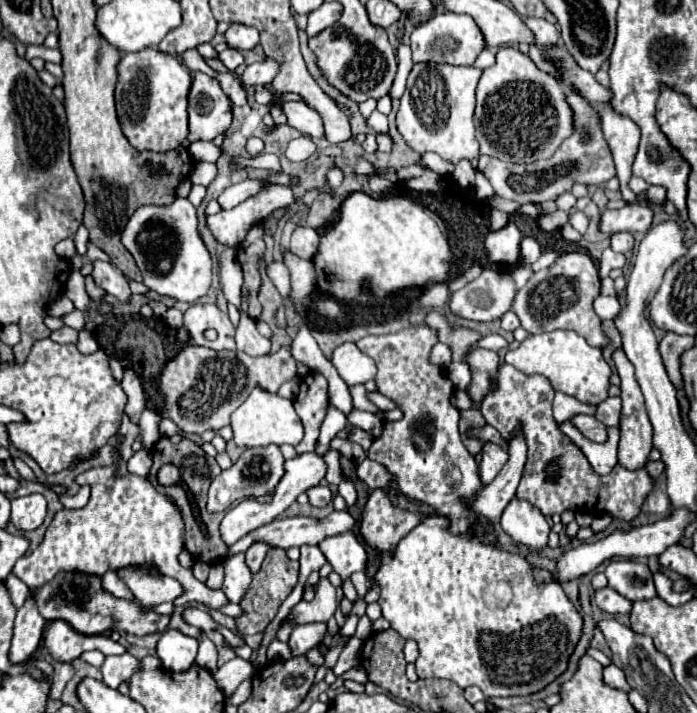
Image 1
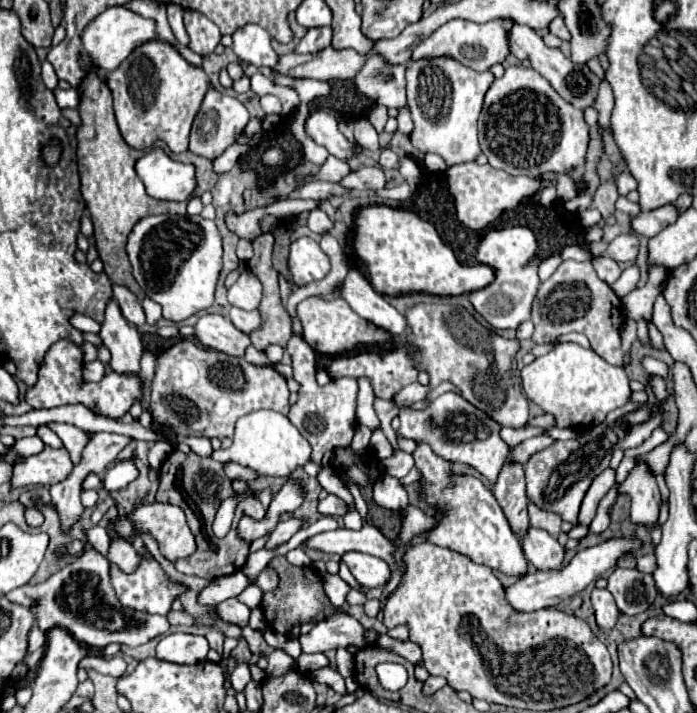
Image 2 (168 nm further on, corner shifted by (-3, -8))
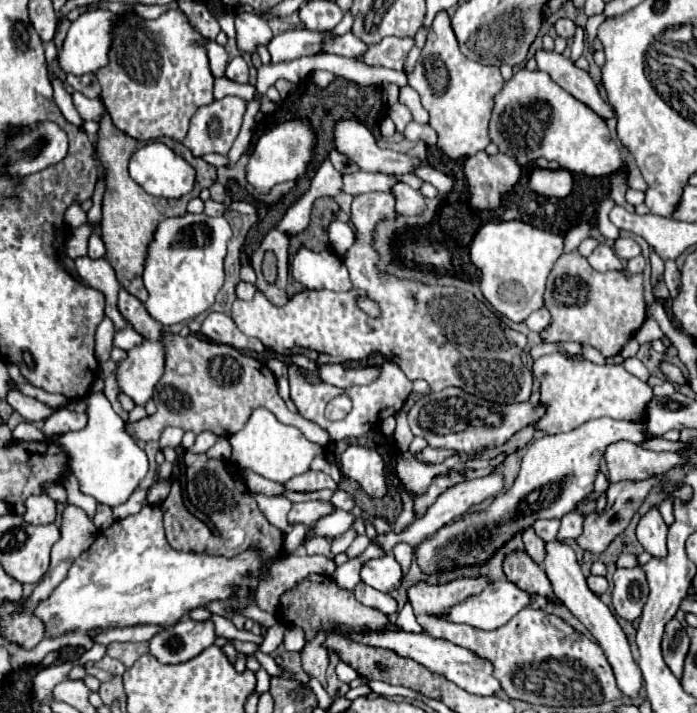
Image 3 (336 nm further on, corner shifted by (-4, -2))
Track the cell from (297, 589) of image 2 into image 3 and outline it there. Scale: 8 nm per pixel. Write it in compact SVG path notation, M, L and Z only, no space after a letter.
M309 575L303 581L299 581L293 589L285 591L281 595L277 615L279 615L279 621L285 625L291 625L291 623L299 625L305 631L307 639L311 639L319 631L329 631L335 625L341 625L343 629L349 629L349 631L381 629L381 627L395 629L395 625L391 625L383 613L379 613L377 609L365 607L363 603L359 603L355 599L355 595L351 591L339 589L335 585L335 581L325 575Z

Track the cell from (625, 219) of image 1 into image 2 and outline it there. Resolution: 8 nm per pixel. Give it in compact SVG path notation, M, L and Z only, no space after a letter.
M676 203L672 205L664 205L660 209L648 211L648 213L640 213L638 217L632 219L632 229L640 235L646 237L654 237L658 235L664 227L672 225L676 219L680 217L680 209L676 207Z

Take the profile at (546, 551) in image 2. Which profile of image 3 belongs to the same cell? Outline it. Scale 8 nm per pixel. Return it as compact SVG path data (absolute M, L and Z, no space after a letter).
M547 541L545 543L545 559L543 559L543 569L547 573L547 579L551 581L553 585L553 591L555 591L555 597L561 599L565 603L565 607L593 633L595 641L603 647L603 651L607 653L607 659L613 667L613 673L615 673L615 679L617 679L617 687L629 695L629 697L635 697L639 693L639 687L641 687L641 673L639 673L639 667L635 665L633 657L631 657L631 651L629 651L629 643L627 643L627 637L623 633L623 629L619 627L615 615L611 613L611 609L587 587L585 583L585 577L581 573L581 567L575 559L575 553L569 545L561 543L561 541Z

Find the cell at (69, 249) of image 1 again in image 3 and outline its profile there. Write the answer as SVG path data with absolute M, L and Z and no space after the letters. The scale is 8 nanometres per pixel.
M85 223L79 229L73 229L67 237L67 255L71 259L87 255L87 239L91 235L91 227Z

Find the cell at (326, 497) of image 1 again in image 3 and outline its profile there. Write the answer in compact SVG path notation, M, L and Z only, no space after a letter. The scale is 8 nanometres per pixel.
M337 489L337 491L333 493L331 503L335 505L335 509L343 509L343 511L351 511L351 509L355 507L353 497L351 497L347 491L341 491L341 489Z

